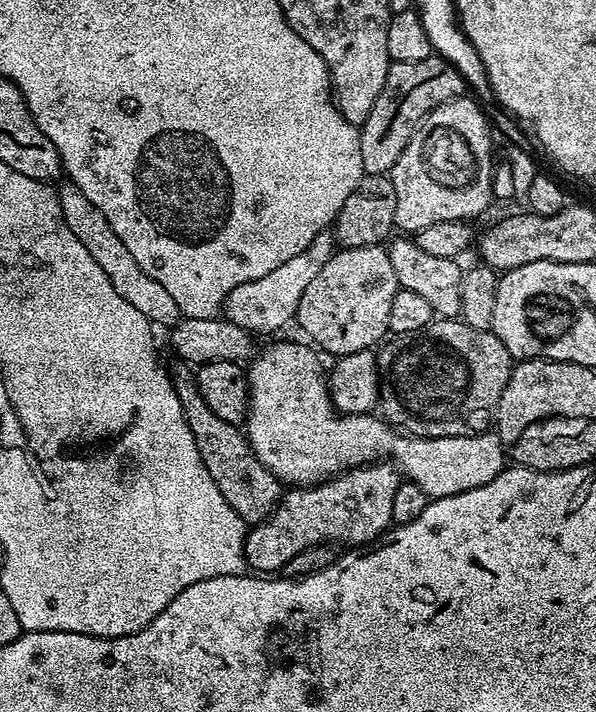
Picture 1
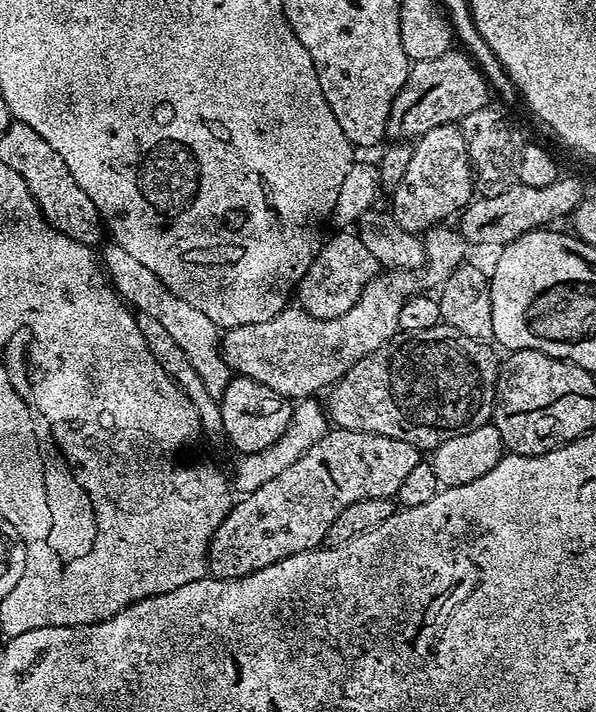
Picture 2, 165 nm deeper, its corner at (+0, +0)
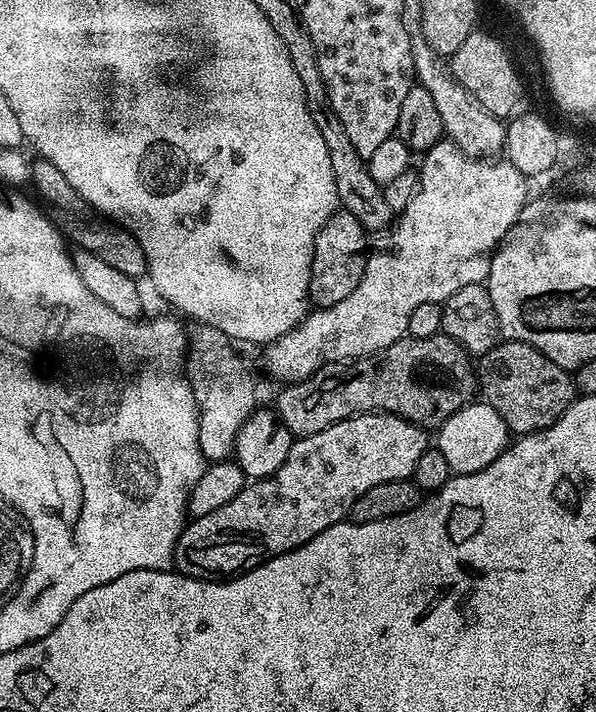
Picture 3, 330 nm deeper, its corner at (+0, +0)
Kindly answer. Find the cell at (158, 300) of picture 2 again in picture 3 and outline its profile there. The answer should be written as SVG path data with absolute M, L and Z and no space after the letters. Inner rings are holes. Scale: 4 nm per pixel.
M205 324L193 327L193 329L193 332L191 329L187 333L186 371L198 414L198 446L202 450L205 461L226 460L236 451L238 430L242 430L246 418L250 418L250 414L256 411L258 407L256 384L252 381L252 372L248 369L247 362L236 353L237 345L229 340L226 334L222 334L222 330L214 330Z

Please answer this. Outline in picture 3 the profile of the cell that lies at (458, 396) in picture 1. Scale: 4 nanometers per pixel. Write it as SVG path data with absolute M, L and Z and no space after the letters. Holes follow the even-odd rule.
M443 334L430 338L407 335L373 356L361 356L360 359L348 363L327 364L310 378L299 380L297 384L289 384L279 390L280 397L277 398L276 404L274 403L275 411L280 413L280 421L296 438L318 434L334 426L339 420L363 416L366 412L389 412L419 424L425 430L432 430L477 399L478 372L474 367L473 357L458 342L454 342L454 338Z

